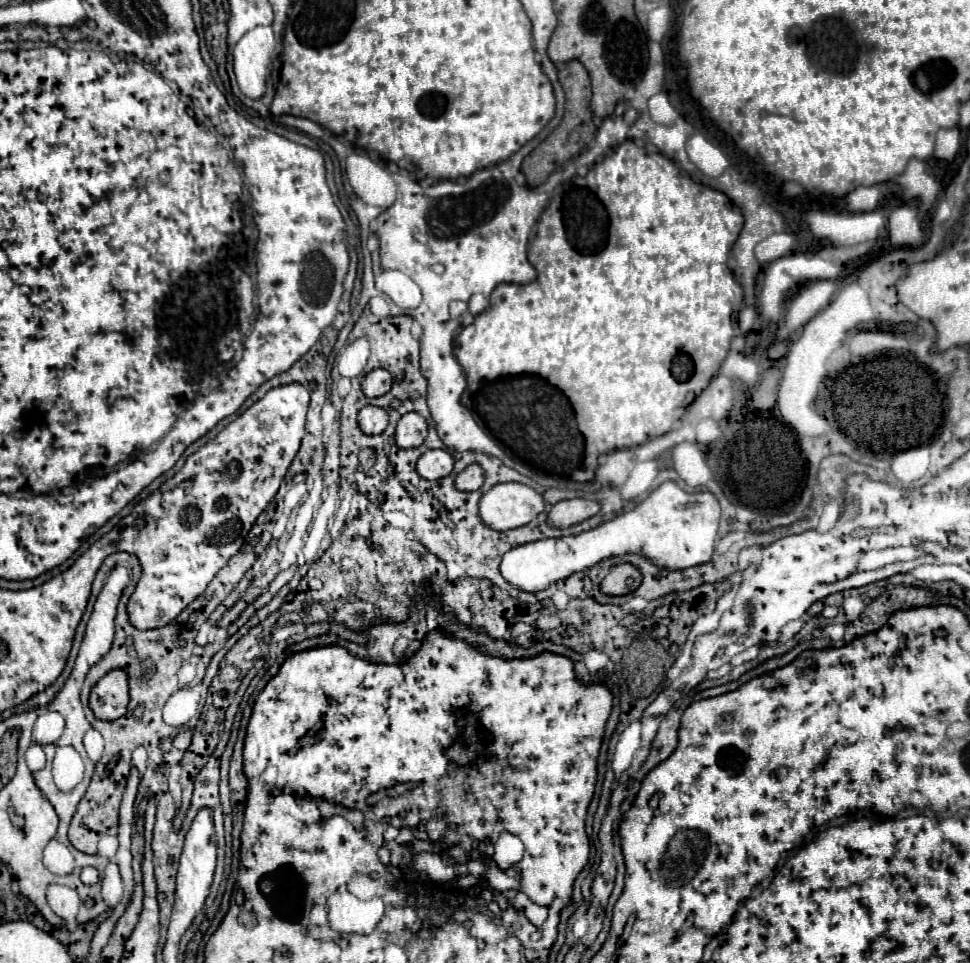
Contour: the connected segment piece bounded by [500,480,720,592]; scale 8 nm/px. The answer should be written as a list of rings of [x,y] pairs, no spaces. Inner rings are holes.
[[[674,480],[658,486],[634,510],[624,512],[600,526],[576,536],[546,538],[508,550],[500,572],[516,588],[538,592],[552,582],[564,580],[574,572],[586,570],[608,556],[636,552],[668,570],[682,570],[710,562],[720,524],[720,504],[712,492],[686,492]]]

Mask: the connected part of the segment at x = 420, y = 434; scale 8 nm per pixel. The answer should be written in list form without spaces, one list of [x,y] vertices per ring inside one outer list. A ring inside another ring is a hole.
[[[408,412],[400,418],[396,426],[396,444],[398,448],[416,448],[428,436],[428,424],[418,412]]]

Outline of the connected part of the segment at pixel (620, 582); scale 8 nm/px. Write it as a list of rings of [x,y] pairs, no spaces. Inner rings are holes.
[[[618,564],[612,566],[608,570],[608,574],[604,576],[600,590],[604,594],[612,594],[612,596],[620,596],[620,594],[628,594],[634,592],[642,582],[642,574],[636,566],[632,564]]]

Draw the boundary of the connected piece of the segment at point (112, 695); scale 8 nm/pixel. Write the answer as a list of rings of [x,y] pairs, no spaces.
[[[122,668],[110,670],[96,682],[96,690],[90,692],[90,710],[98,720],[118,720],[128,712],[130,688],[128,688],[128,672]]]

